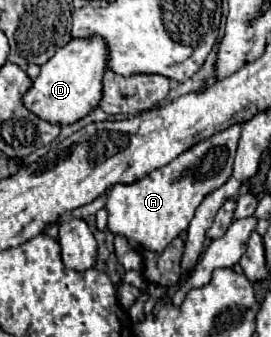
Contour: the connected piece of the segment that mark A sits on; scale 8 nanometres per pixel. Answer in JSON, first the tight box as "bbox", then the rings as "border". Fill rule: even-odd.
{"bbox":[106,123,242,251],"border":[[[242,123],[230,125],[228,129],[214,133],[212,137],[186,149],[168,165],[150,171],[142,179],[136,179],[130,185],[114,185],[108,191],[106,201],[108,229],[116,235],[126,235],[132,247],[142,245],[150,251],[164,251],[174,237],[182,235],[188,229],[188,223],[202,199],[230,177],[240,131]]]}

